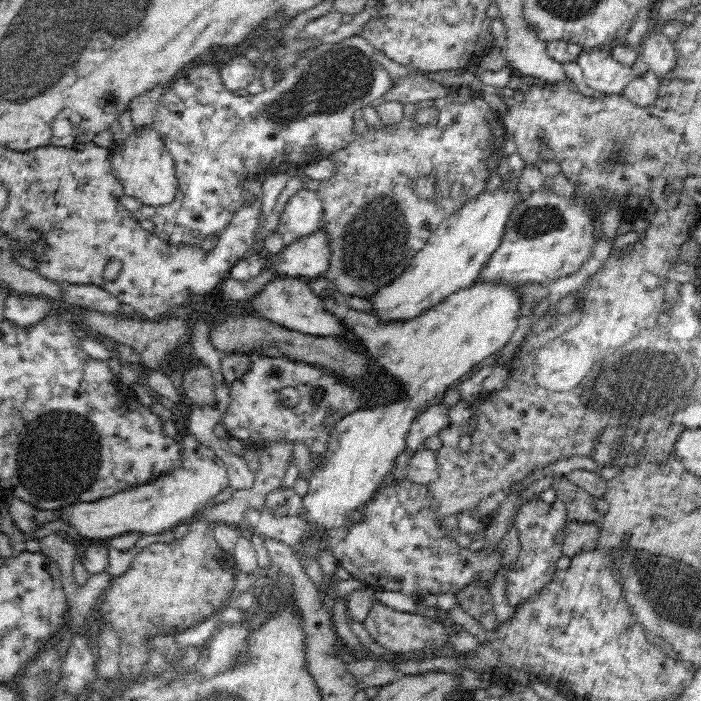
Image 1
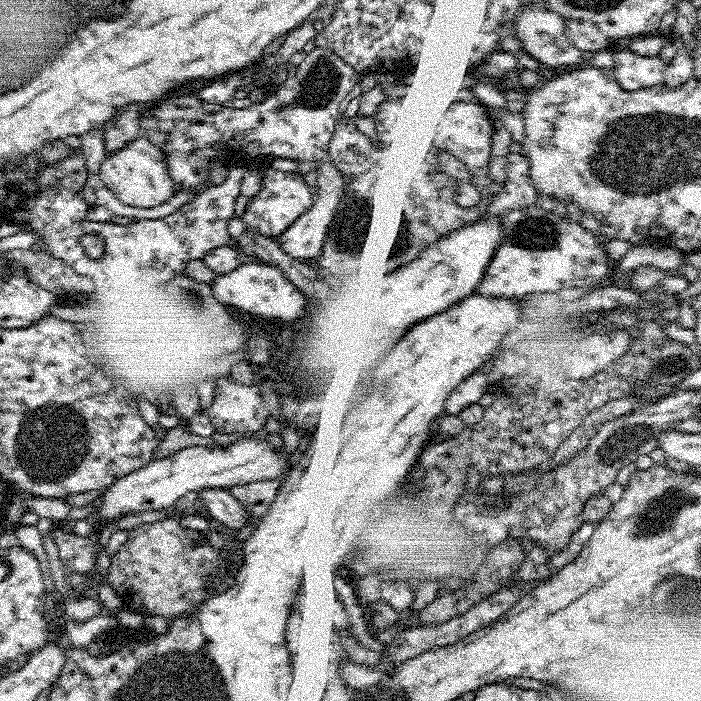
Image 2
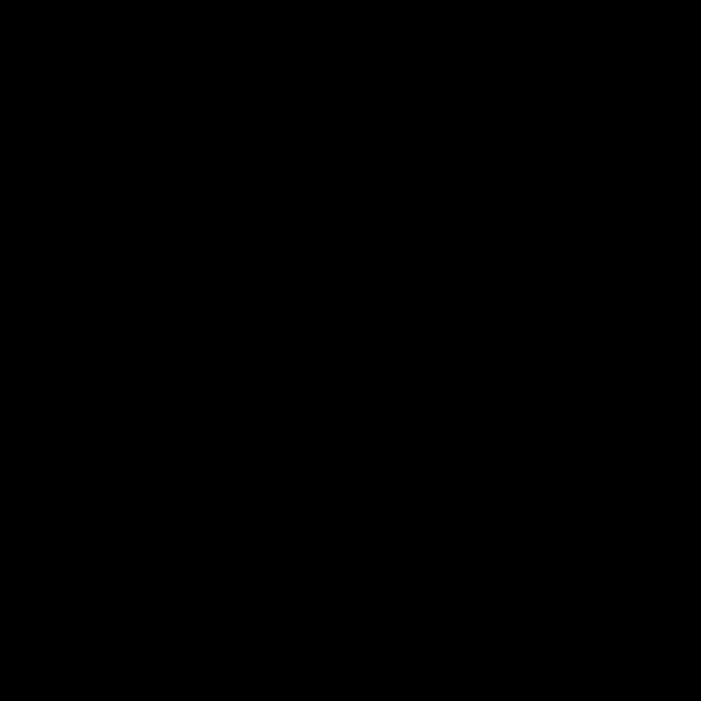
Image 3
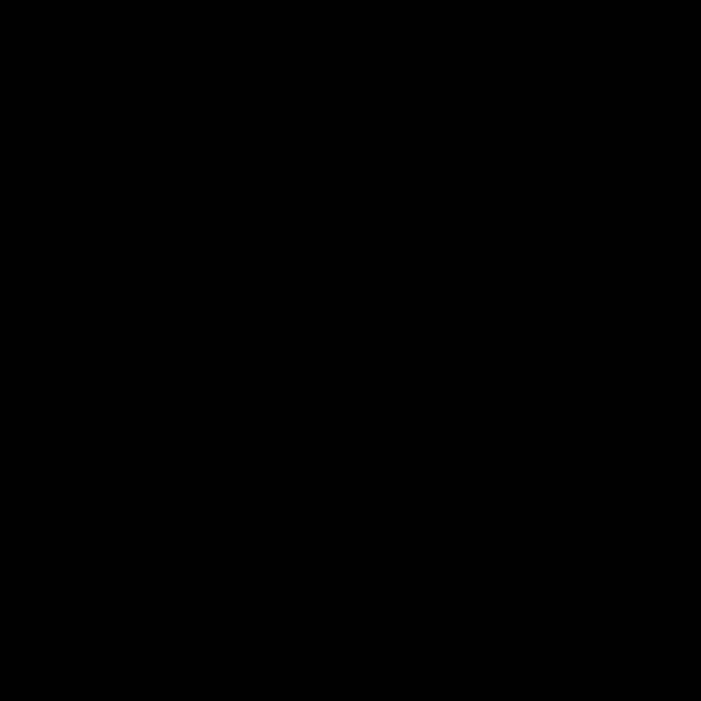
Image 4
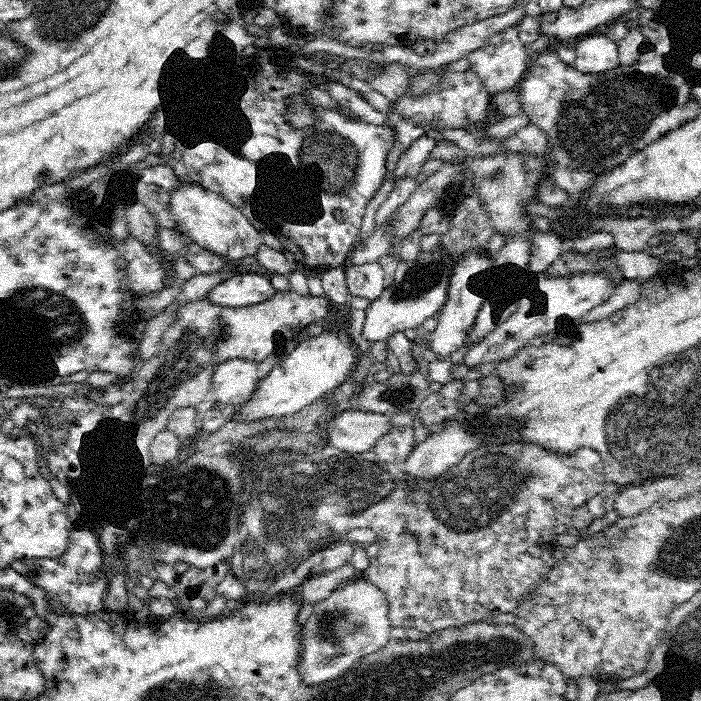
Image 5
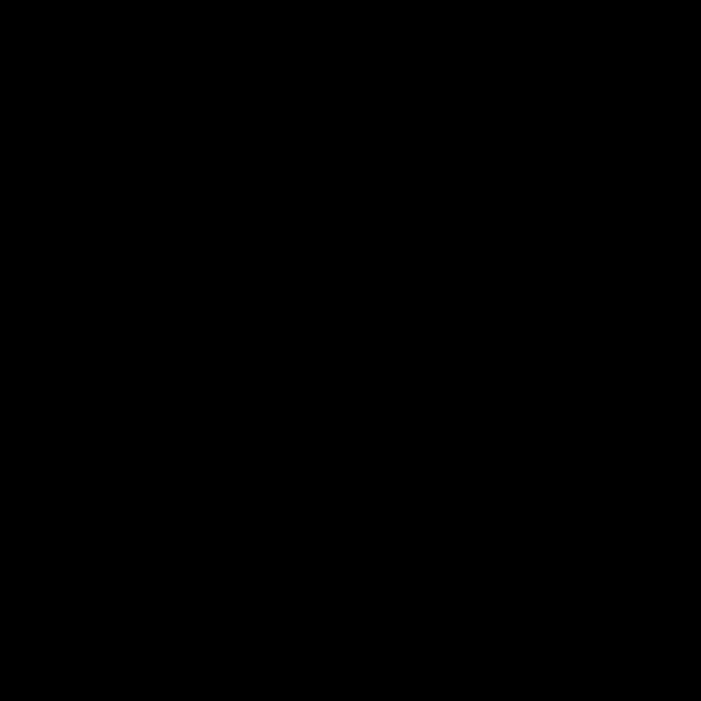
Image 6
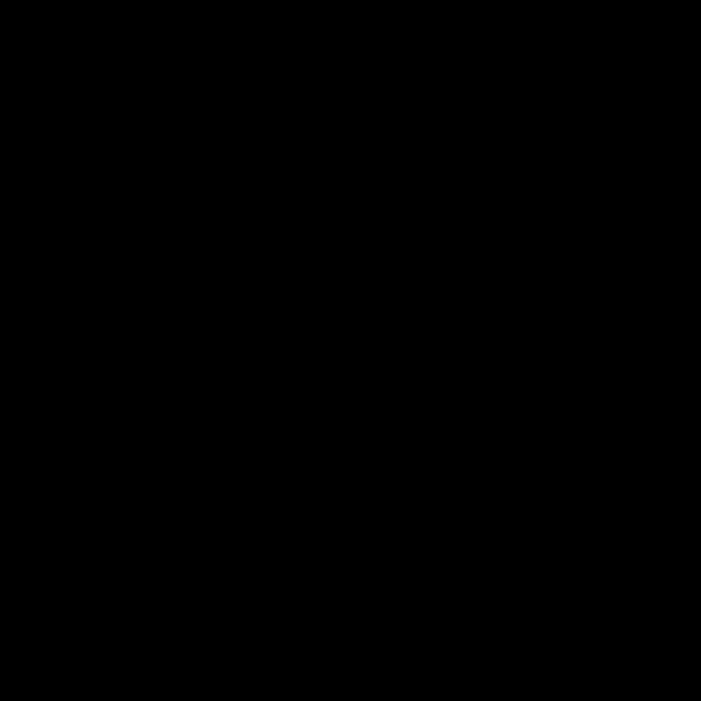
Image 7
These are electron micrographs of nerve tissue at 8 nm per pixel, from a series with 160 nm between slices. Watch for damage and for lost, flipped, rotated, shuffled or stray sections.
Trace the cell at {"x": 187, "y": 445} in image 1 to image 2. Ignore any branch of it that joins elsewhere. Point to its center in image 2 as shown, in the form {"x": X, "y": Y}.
{"x": 160, "y": 485}

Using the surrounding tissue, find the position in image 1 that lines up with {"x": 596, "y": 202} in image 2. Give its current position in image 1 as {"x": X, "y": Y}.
{"x": 570, "y": 197}

